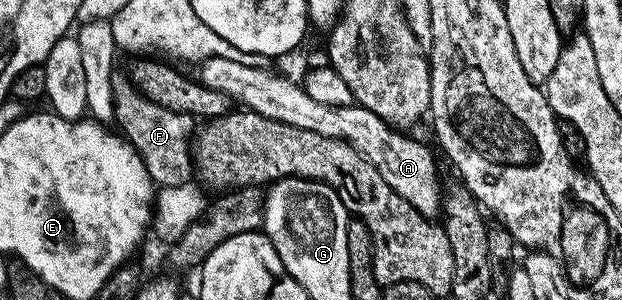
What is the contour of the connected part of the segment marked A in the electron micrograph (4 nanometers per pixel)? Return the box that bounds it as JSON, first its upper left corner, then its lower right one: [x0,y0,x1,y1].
[200,56,443,218]

